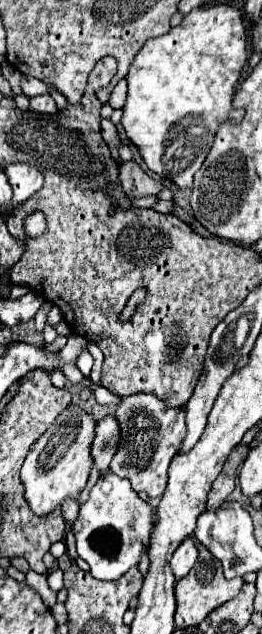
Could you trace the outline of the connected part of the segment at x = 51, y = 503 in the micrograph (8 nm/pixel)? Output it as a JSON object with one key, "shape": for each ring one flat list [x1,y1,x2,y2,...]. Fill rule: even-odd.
{"shape":[[70,405,52,427,38,439,24,465,22,465,22,485,24,485,24,497,30,505,30,509,36,515,48,515,56,511,66,499,78,499,80,491,86,487,88,473,92,469,92,457,90,457,90,445,94,441,94,417,86,413,80,407]]}

